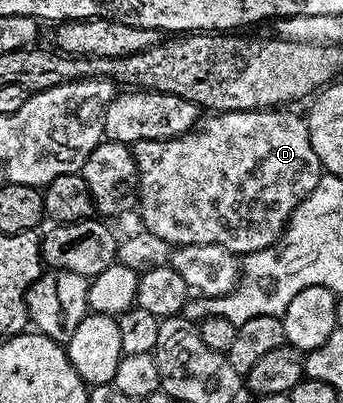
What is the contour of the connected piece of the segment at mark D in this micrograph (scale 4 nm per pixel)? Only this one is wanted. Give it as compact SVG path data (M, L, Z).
M293 109L214 112L203 117L189 134L133 143L138 169L136 210L142 213L141 225L171 247L220 244L220 248L228 248L236 256L245 256L273 246L292 212L314 191L324 173L312 148L305 117L290 110Z

